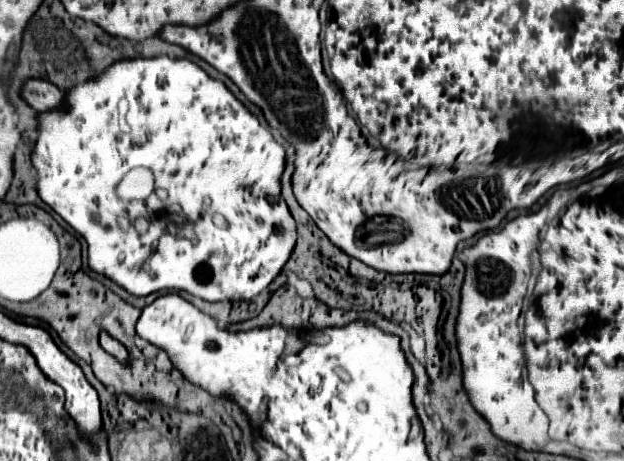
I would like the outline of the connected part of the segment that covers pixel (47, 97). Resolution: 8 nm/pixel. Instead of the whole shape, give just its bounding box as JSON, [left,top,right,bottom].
[21,79,63,113]

